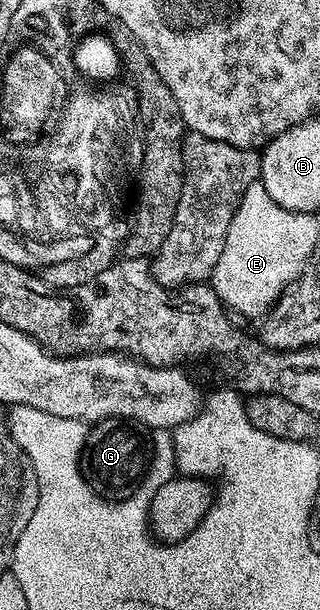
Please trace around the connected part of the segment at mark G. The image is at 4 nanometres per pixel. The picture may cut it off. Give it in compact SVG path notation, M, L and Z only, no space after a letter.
M102 419L86 432L83 451L79 455L79 472L92 490L102 498L120 500L129 497L137 489L147 471L148 458L149 435L140 424L132 423L130 419Z

